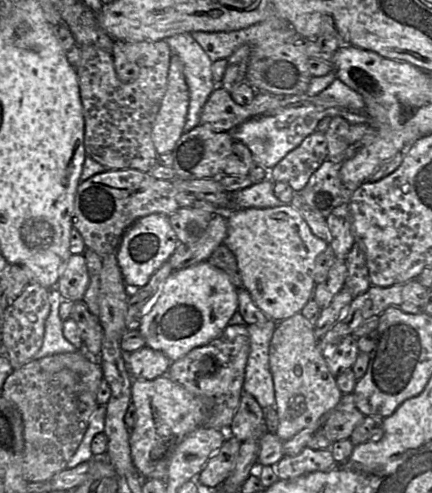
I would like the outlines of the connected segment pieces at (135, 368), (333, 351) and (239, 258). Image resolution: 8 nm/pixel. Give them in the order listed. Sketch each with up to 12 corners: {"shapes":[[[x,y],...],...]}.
{"shapes":[[[144,346],[127,355],[134,379],[167,375],[163,352]],[[350,334],[323,350],[331,374],[352,369],[359,353]],[[291,204],[233,210],[223,244],[277,322],[313,297],[326,243]]]}

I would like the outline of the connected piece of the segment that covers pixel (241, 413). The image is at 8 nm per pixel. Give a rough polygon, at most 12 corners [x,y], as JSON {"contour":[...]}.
{"contour":[[241,394],[229,435],[243,442],[264,423],[264,409]]}

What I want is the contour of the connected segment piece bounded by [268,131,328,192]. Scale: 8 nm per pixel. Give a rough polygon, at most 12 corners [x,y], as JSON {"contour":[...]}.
{"contour":[[314,131],[272,170],[273,182],[300,192],[327,160],[325,133]]}

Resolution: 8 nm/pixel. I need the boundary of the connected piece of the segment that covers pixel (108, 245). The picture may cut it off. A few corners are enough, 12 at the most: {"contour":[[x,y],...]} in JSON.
{"contour":[[106,170],[78,184],[73,228],[116,254],[138,219],[180,208],[172,180]]}

